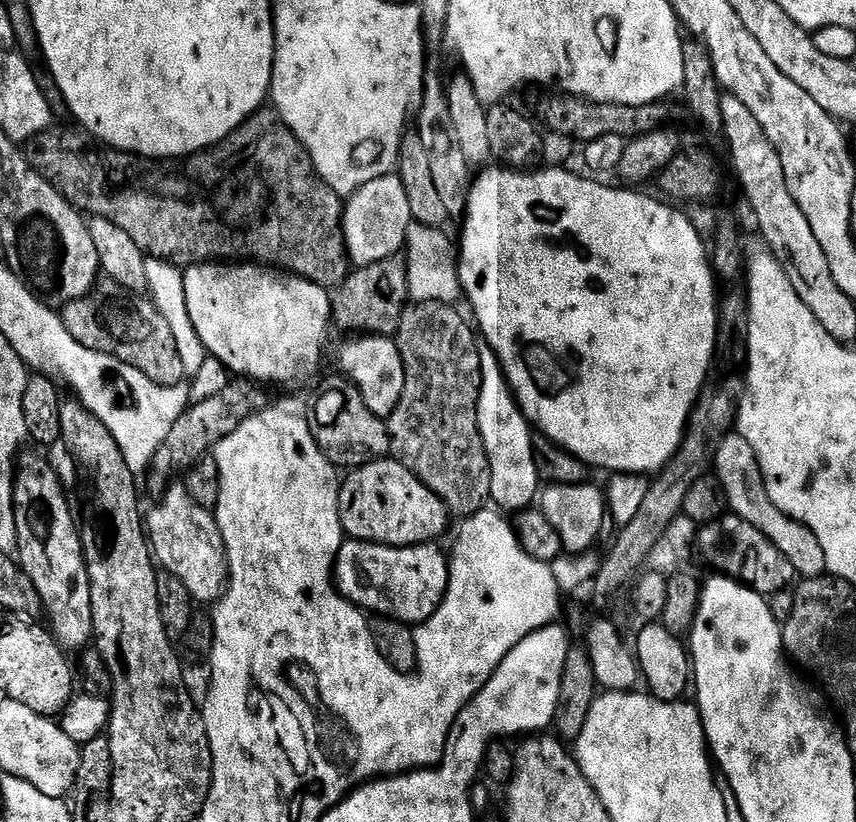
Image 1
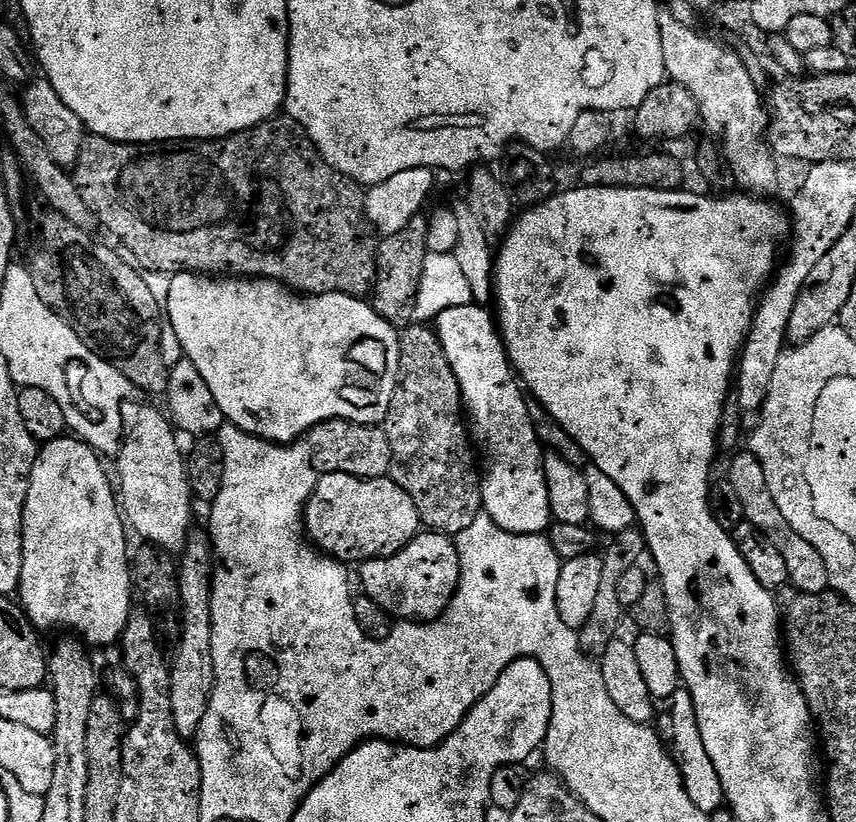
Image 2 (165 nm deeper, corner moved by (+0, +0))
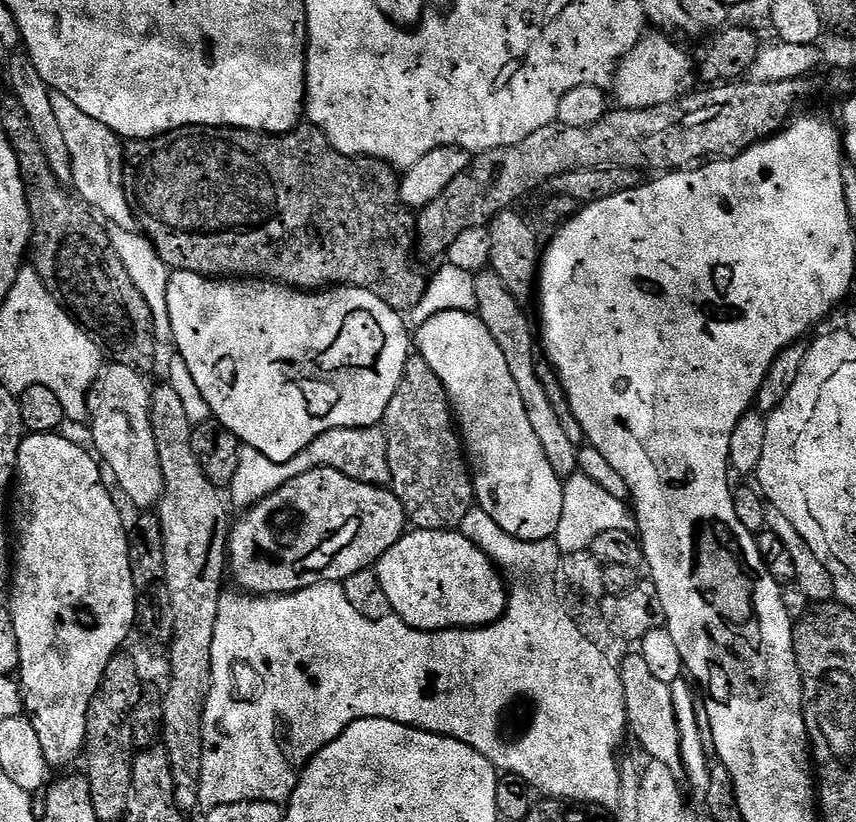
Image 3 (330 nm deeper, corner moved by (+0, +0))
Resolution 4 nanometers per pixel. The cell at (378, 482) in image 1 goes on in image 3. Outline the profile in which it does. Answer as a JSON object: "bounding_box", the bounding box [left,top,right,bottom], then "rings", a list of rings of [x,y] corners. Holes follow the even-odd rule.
{"bounding_box":[228,466,406,596],"rings":[[[315,466],[262,497],[241,516],[244,517],[237,524],[235,521],[228,533],[230,576],[236,579],[237,589],[257,596],[278,596],[319,584],[343,582],[350,574],[376,565],[406,531],[402,502],[387,487],[363,484],[338,470]]]}

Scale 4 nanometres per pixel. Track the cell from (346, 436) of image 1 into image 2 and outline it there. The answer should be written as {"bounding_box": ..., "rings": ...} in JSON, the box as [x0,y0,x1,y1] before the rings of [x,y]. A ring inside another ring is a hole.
{"bounding_box":[306,420,394,480],"rings":[[[323,420],[309,428],[306,442],[312,451],[312,464],[317,473],[341,472],[360,476],[363,480],[387,477],[394,465],[390,442],[383,427],[375,424],[355,424],[349,420]]]}

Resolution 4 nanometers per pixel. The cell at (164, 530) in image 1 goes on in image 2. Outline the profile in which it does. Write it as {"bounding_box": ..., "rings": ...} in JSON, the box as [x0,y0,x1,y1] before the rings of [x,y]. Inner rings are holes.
{"bounding_box":[114,402,194,554],"rings":[[[129,402],[122,406],[120,413],[124,440],[120,443],[120,454],[115,457],[114,464],[120,471],[118,496],[122,501],[123,515],[131,531],[141,536],[141,541],[157,544],[173,554],[179,553],[194,528],[194,497],[192,484],[188,481],[186,456],[183,451],[180,453],[173,422],[152,404]]]}

